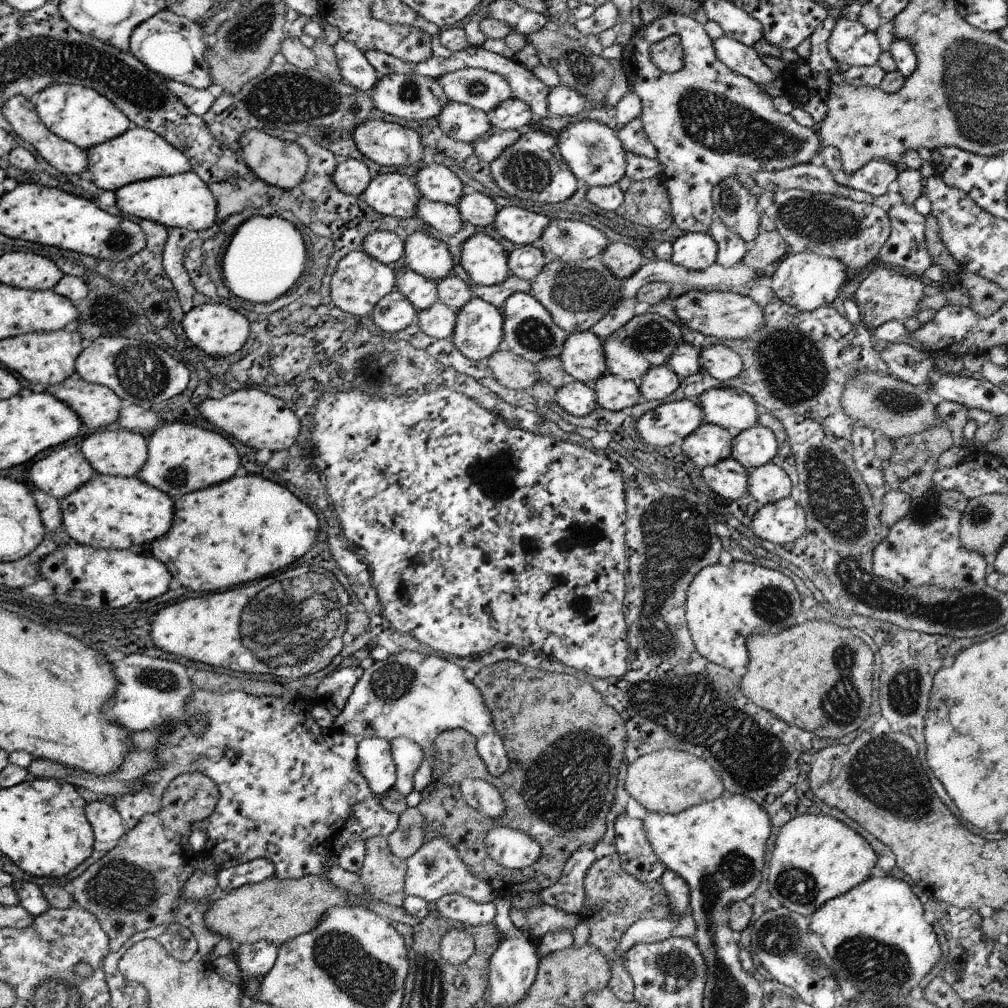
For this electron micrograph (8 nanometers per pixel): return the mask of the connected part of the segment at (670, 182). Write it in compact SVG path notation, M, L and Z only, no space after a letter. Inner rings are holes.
M668 13L659 19L656 19L653 23L646 25L646 29L642 32L641 36L633 35L628 44L623 48L626 52L624 56L624 62L628 64L628 70L626 70L627 80L629 82L629 89L634 92L636 96L640 98L642 104L642 113L639 117L642 120L644 126L644 132L648 136L648 139L658 152L657 160L662 164L663 174L661 175L662 182L665 184L666 191L671 203L671 212L673 223L678 225L680 230L684 233L708 233L714 218L712 193L713 188L726 177L736 177L738 174L745 172L754 176L760 171L781 171L796 165L804 163L810 163L810 158L814 158L816 154L820 152L821 140L817 134L816 129L811 129L801 124L798 124L791 114L782 114L778 110L774 109L772 104L773 98L768 95L762 87L757 85L753 80L748 77L742 76L737 72L734 72L731 68L728 68L716 55L713 45L713 40L709 37L709 34L704 30L704 27L692 17L684 15L678 15L676 13ZM670 35L678 35L681 38L682 52L684 57L684 68L677 73L666 74L662 70L658 70L652 60L650 60L650 54L648 54L648 48L652 44L656 44L656 41L662 40Z

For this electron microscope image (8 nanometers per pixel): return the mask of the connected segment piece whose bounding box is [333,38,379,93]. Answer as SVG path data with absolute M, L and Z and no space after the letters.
M342 38L333 48L343 82L356 90L369 93L376 86L376 82L379 82L379 74L366 60L364 53L352 42Z

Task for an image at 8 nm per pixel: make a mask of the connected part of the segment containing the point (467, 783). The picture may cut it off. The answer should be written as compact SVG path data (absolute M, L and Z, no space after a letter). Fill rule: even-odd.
M464 779L461 782L463 799L468 806L474 808L488 818L502 818L504 816L504 802L500 792L482 779Z

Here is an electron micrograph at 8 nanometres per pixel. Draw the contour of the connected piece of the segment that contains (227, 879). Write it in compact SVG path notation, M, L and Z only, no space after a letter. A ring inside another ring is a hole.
M265 858L252 859L229 869L218 870L217 893L231 891L244 884L261 883L263 880L273 878L274 874L274 863Z

